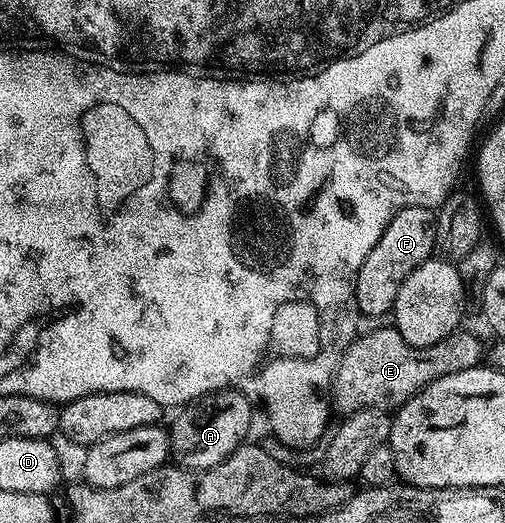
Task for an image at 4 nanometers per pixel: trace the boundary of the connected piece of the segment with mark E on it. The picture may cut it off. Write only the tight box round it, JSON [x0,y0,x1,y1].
[330,326,485,416]

